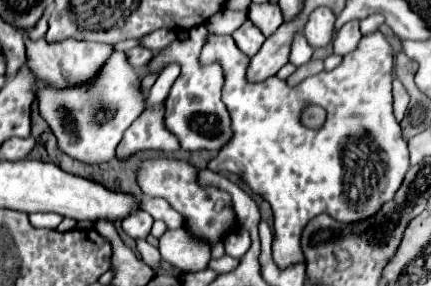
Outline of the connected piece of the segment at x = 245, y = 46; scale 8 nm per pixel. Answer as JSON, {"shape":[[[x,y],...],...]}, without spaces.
{"shape":[[[247,19],[231,37],[235,39],[237,47],[239,47],[245,55],[249,55],[249,57],[253,57],[253,55],[261,49],[261,45],[263,45],[263,41],[265,41],[263,33],[259,33],[259,29],[255,29],[255,25],[251,25],[249,19]]]}

